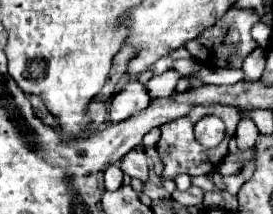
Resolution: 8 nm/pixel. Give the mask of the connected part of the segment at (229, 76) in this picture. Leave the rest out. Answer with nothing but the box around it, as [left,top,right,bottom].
[194,69,242,85]

